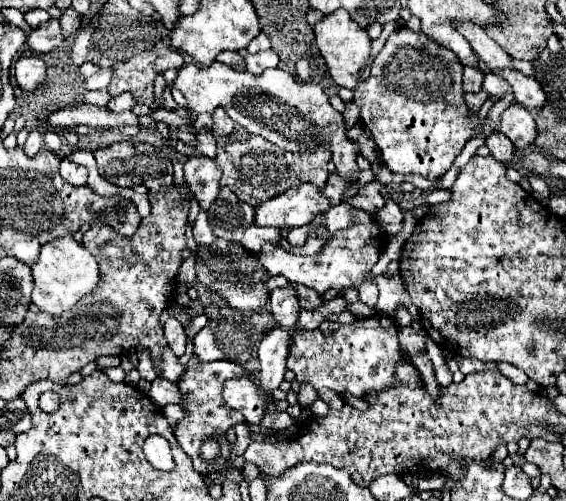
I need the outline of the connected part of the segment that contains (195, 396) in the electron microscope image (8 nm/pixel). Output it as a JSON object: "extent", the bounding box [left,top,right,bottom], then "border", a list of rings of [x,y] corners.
{"extent":[174,355,250,469],"border":[[[196,355],[188,361],[186,365],[186,373],[182,377],[182,381],[178,383],[182,395],[184,395],[184,401],[182,401],[182,407],[188,411],[188,417],[182,419],[176,427],[174,427],[174,437],[178,441],[178,445],[182,447],[182,451],[192,459],[194,463],[194,469],[196,465],[202,465],[204,459],[200,457],[200,445],[206,441],[206,439],[216,439],[220,445],[222,445],[222,457],[218,457],[216,461],[222,461],[222,465],[226,463],[228,455],[230,455],[230,443],[226,441],[226,431],[228,427],[234,427],[236,423],[242,423],[244,417],[240,411],[234,411],[230,409],[224,399],[222,399],[222,385],[226,379],[232,379],[232,377],[250,377],[250,373],[238,365],[238,363],[228,363],[228,361],[214,361],[214,363],[200,363],[196,359]]]}

